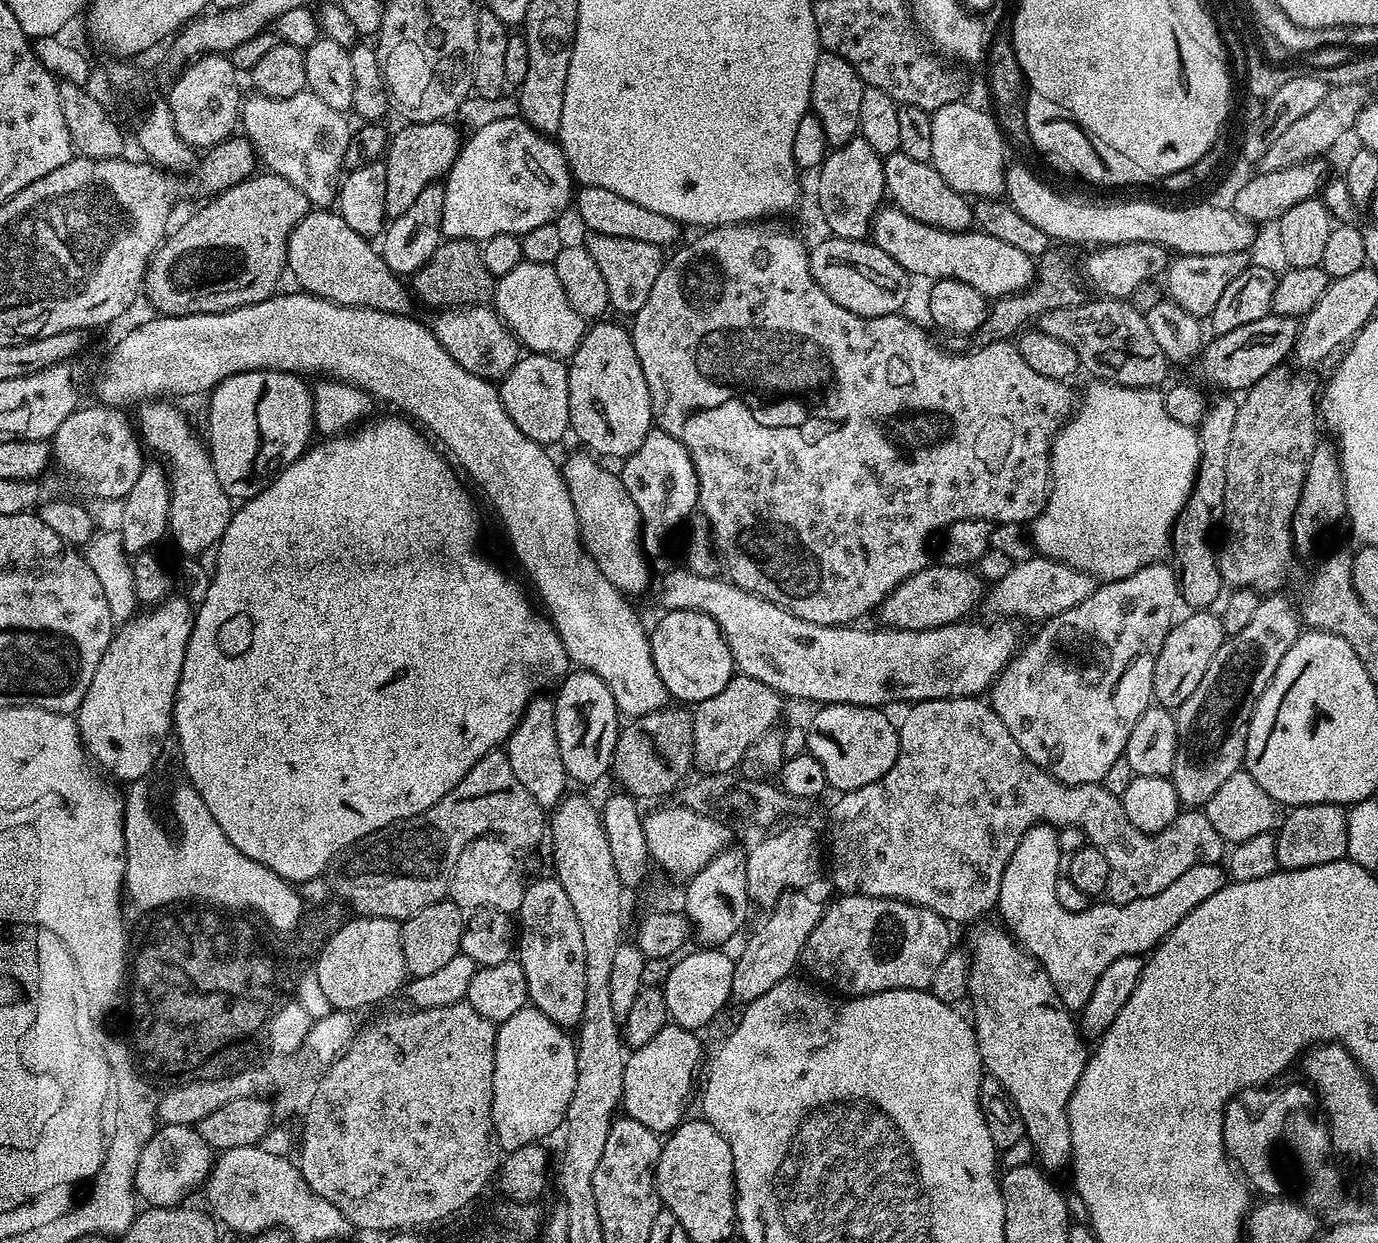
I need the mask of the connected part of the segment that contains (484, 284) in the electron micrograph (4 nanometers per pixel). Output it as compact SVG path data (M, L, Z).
M445 239L438 250L434 250L430 262L412 273L410 288L419 303L421 300L432 310L443 310L466 308L473 304L487 305L495 297L496 281L497 277L486 268L481 249L473 241Z

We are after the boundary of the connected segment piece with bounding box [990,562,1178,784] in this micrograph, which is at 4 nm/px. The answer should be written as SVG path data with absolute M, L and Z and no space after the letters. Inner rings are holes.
M1168 562L1151 564L1130 578L1109 580L1103 586L1097 587L1096 592L1090 594L1090 598L1086 598L1086 602L1074 606L1074 610L1066 610L1052 620L1043 621L1039 625L1040 633L1029 644L1027 641L1008 661L1004 671L996 677L996 682L990 689L992 708L998 714L998 718L1002 718L1002 722L1006 722L1006 730L1010 730L1010 734L1018 742L1018 746L1022 746L1026 758L1030 758L1030 762L1034 762L1039 768L1047 768L1048 773L1062 784L1101 783L1106 770L1110 770L1110 766L1114 766L1114 762L1118 762L1118 758L1123 756L1124 747L1130 738L1130 730L1134 730L1138 718L1142 718L1142 714L1153 703L1154 662L1158 658L1158 650L1162 650L1162 642L1166 638L1166 634L1174 623L1172 607L1175 606L1176 600L1178 604L1178 572L1171 563L1169 564Z

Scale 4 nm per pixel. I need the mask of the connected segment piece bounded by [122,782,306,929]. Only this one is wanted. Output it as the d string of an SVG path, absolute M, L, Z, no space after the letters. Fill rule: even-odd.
M132 782L123 793L124 802L124 892L129 901L140 899L140 904L162 904L165 898L176 895L222 898L231 903L248 904L248 908L265 912L268 920L280 928L293 928L301 923L306 905L289 881L274 870L246 858L222 834L222 826L214 822L214 814L202 802L195 786L181 782L172 792L172 808L180 823L180 837L171 840L160 829L158 821L148 809L145 785Z

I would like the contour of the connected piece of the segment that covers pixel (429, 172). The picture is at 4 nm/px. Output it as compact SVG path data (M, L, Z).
M441 122L438 124L410 124L405 123L404 128L400 128L397 132L391 133L388 141L388 150L383 157L386 166L386 212L389 217L401 216L406 214L408 209L414 202L414 198L418 198L418 194L422 194L422 190L428 184L437 183L441 178L447 177L448 172L454 166L454 162L460 153L462 136L456 133L456 128L452 122Z

